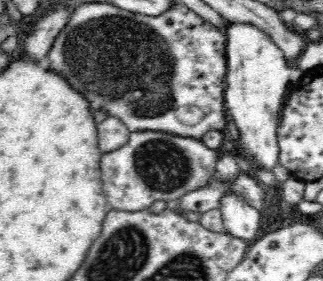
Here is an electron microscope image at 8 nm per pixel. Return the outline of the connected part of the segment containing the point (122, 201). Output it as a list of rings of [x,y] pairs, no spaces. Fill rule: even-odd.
[[[161,131],[130,132],[129,141],[117,150],[101,155],[101,180],[103,192],[107,196],[108,208],[125,212],[148,209],[156,201],[178,202],[185,194],[203,190],[216,174],[219,153],[208,148],[201,139],[171,135]]]

